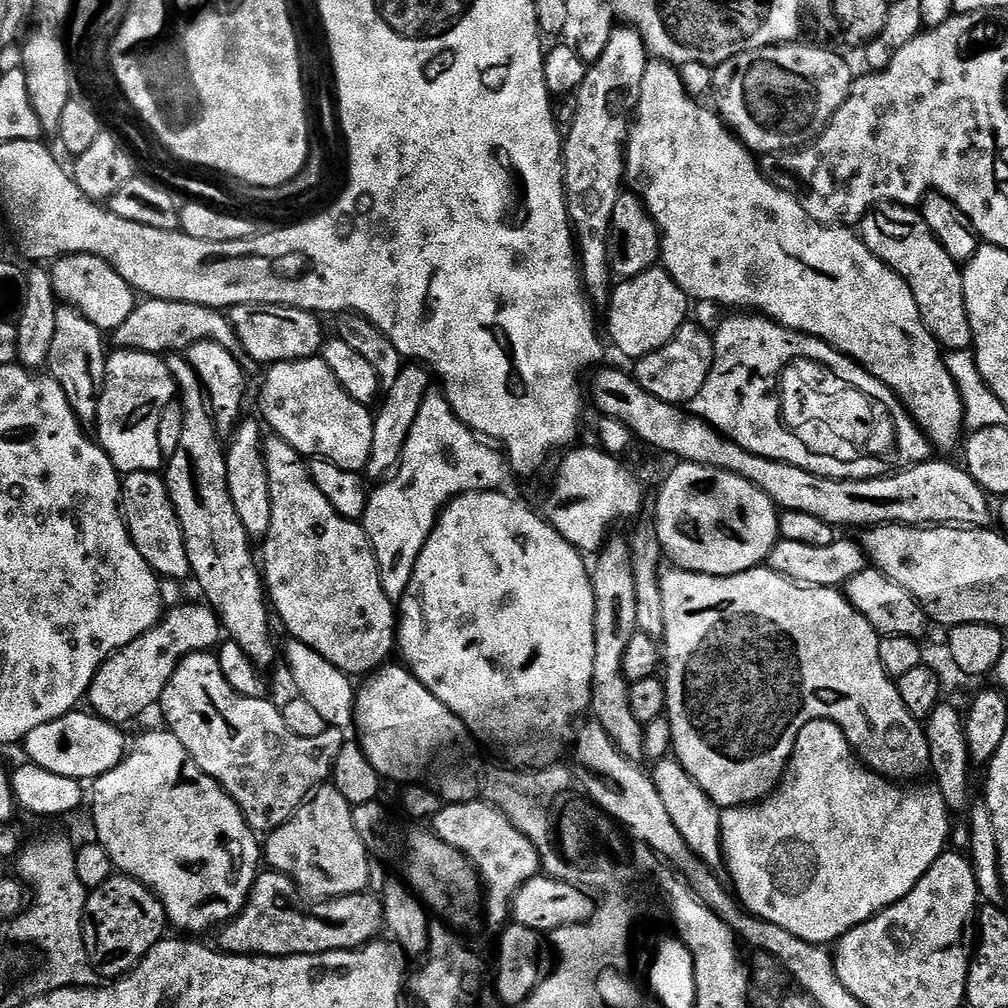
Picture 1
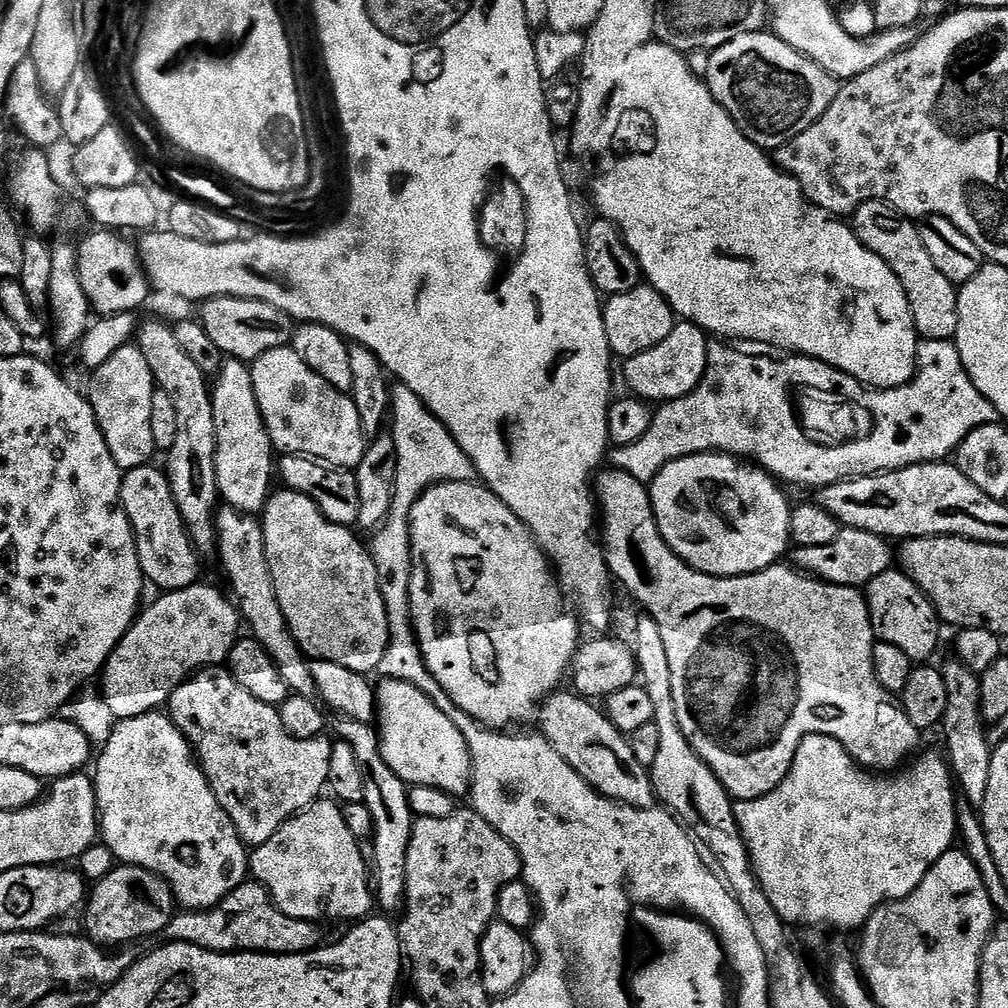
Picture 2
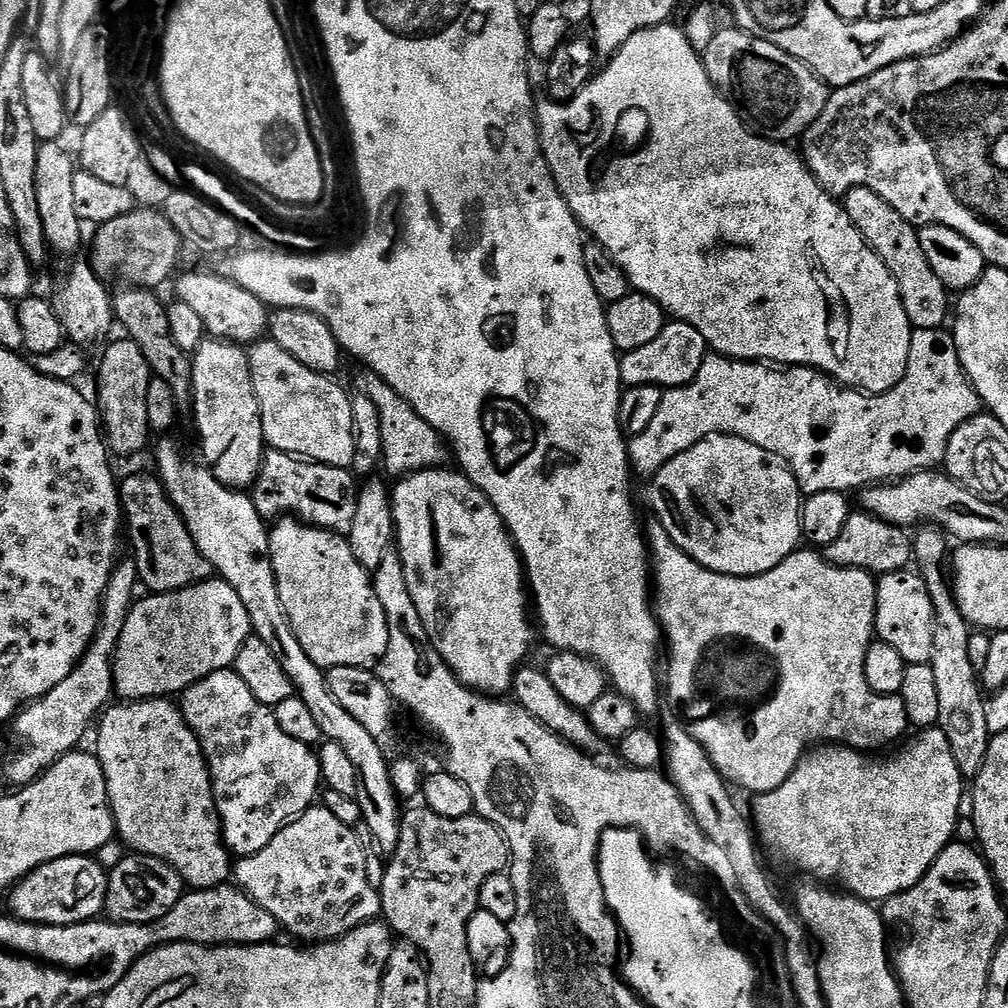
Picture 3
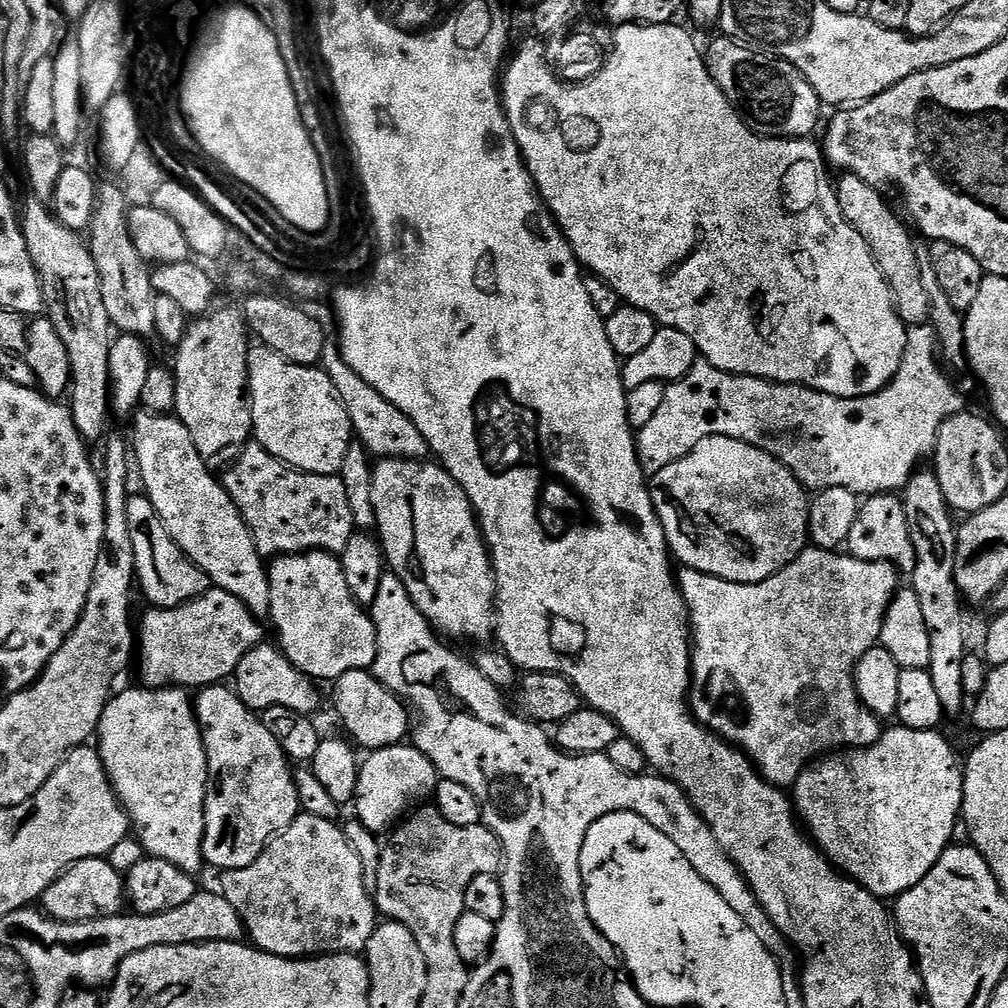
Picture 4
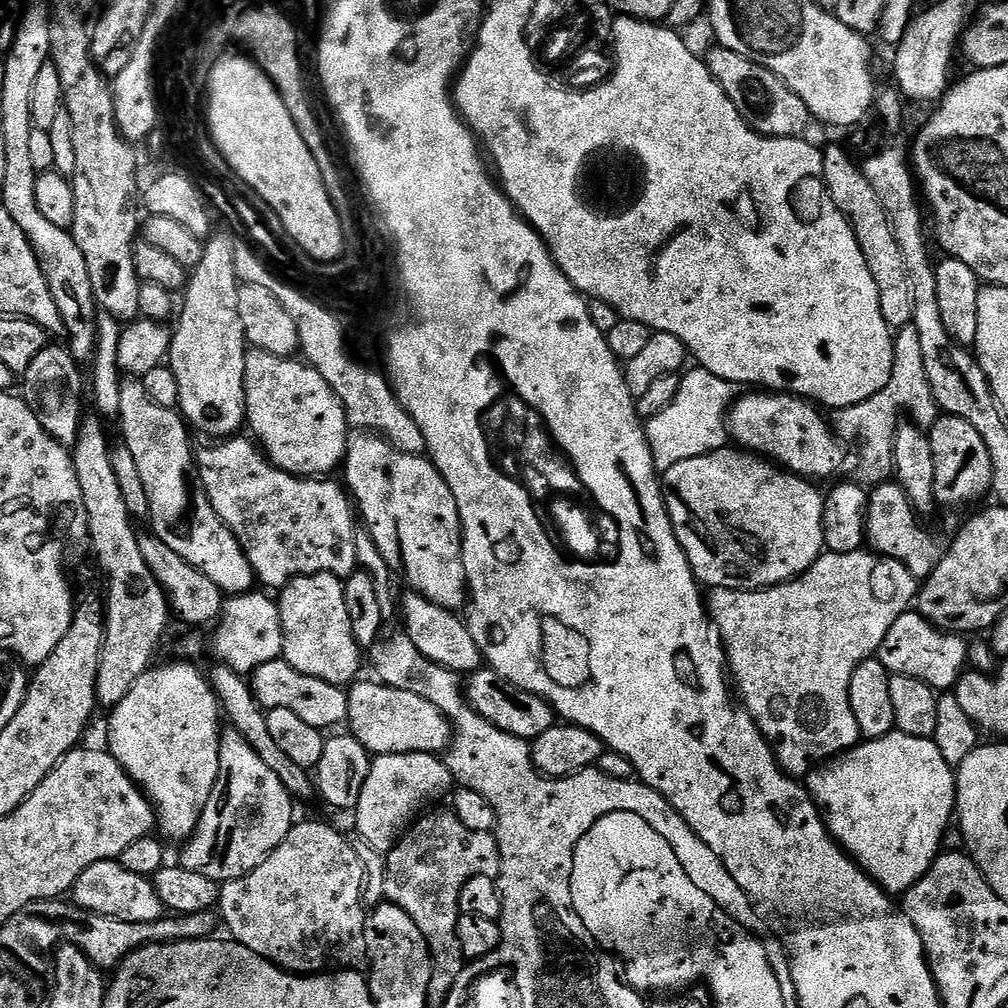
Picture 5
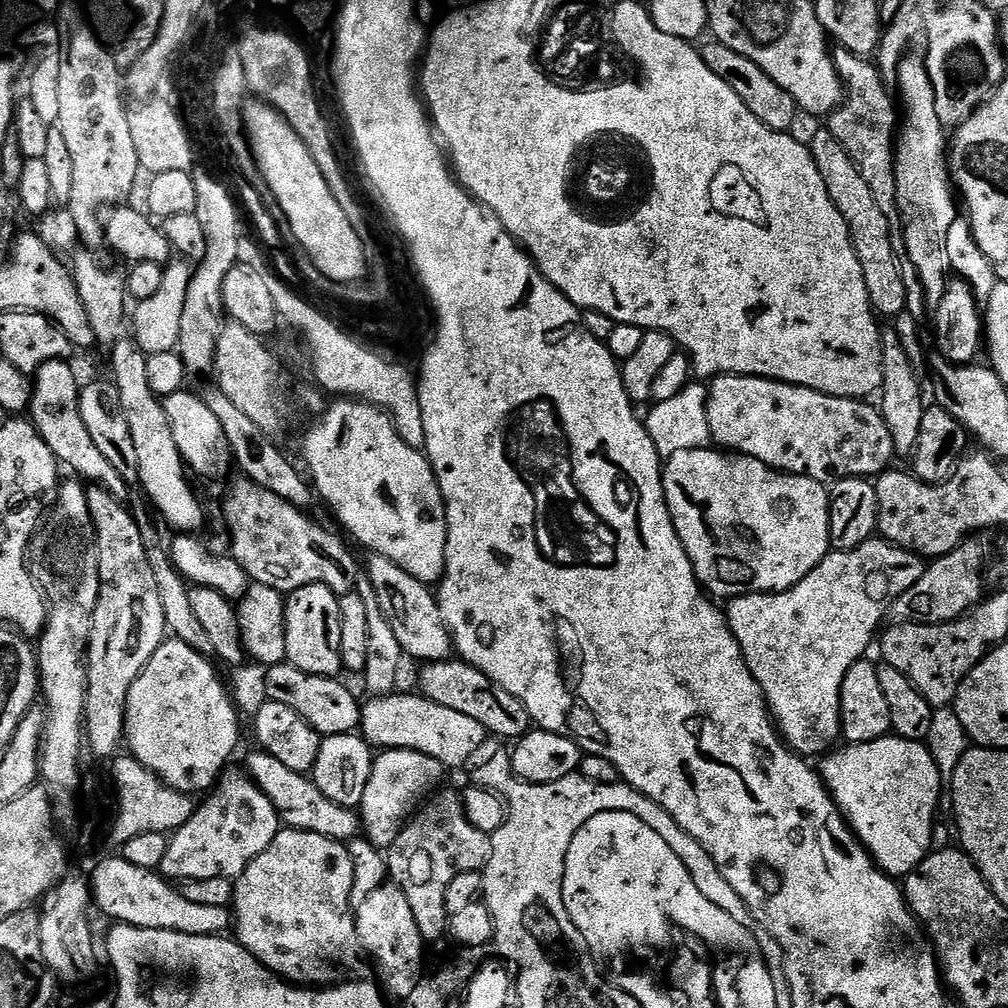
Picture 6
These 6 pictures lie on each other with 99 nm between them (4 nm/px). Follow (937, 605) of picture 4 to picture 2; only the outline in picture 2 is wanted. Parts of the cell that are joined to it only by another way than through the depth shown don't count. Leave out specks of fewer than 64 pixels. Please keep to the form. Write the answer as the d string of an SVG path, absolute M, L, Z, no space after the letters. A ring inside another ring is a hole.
M952 660L942 668L943 681L946 682L946 714L942 721L946 738L946 758L956 779L961 795L974 809L985 804L986 789L990 780L992 745L988 741L987 727L981 714L981 684L979 675L959 660Z

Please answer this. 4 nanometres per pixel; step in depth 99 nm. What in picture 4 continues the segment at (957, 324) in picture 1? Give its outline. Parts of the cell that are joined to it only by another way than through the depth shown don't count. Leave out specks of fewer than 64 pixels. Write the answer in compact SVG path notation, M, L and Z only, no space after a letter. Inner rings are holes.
M844 174L839 179L840 184L838 180L835 185L838 206L846 222L850 222L850 226L854 226L858 234L862 234L866 246L870 246L876 265L882 270L888 288L892 291L896 313L908 326L929 323L932 314L932 299L930 294L926 294L926 286L922 286L922 270L918 266L916 253L917 245L912 244L912 236L908 233L909 225L903 219L900 221L896 217L895 210L880 197L883 196L881 189L870 186L870 182L862 182L862 178L857 176Z

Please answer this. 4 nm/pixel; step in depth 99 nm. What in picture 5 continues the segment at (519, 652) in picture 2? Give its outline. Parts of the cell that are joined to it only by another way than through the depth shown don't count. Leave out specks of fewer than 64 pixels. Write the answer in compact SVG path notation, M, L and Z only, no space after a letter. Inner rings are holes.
M360 430L349 439L348 455L344 457L342 465L343 472L343 483L358 509L359 519L374 538L378 550L382 550L382 558L386 558L389 568L401 568L408 579L407 587L425 596L430 602L443 608L463 609L470 593L464 569L464 553L460 551L460 515L450 486L431 459L424 454L401 452L396 445L388 443L377 433Z

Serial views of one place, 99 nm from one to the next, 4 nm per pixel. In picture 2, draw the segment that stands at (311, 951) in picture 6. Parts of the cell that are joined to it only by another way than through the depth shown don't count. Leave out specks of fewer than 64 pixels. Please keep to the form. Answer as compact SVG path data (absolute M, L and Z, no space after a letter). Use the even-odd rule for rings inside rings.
M321 798L317 800L316 803L305 808L304 811L285 822L274 834L274 838L270 838L270 842L259 844L256 848L251 849L250 876L255 883L262 885L262 887L267 890L270 894L270 898L278 906L278 910L282 910L282 914L286 914L290 918L310 920L313 922L321 922L320 920L352 920L348 922L359 922L365 919L374 908L374 892L370 887L370 871L366 866L366 862L362 860L362 850L360 849L360 845L361 841L350 830L350 826L346 826L343 807L341 807L335 799Z

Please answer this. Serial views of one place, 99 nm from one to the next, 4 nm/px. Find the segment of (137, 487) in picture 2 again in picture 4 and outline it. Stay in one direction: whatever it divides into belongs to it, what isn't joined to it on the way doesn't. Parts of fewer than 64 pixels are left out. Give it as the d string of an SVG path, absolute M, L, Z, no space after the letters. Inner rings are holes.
M129 495L126 506L126 522L130 522L130 542L134 542L134 562L139 591L144 591L144 596L149 600L152 608L177 608L186 602L197 600L210 587L207 574L181 550L178 542L174 542L170 530L166 530L166 522L162 522L158 510L154 510L154 502L150 502L147 495L139 495Z

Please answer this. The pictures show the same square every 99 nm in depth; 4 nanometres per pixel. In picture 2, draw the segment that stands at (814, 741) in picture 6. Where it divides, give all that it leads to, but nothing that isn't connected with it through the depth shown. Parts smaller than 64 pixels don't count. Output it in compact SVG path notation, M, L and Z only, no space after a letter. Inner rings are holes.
M604 470L595 477L594 495L598 505L598 516L602 521L602 547L604 561L613 577L644 607L643 611L658 622L658 630L662 630L662 642L666 645L666 659L670 662L670 679L674 685L674 710L678 710L678 726L682 726L682 734L694 746L696 753L710 766L710 770L722 782L722 786L733 801L753 800L759 796L770 794L786 778L790 766L794 762L794 754L802 742L810 734L822 734L842 742L842 746L852 755L852 759L865 770L884 770L880 768L896 768L920 744L921 729L906 718L903 707L894 701L893 693L888 692L878 682L872 646L874 629L872 615L868 612L868 601L855 588L843 588L837 584L825 584L795 567L783 568L777 562L771 568L761 572L753 572L750 576L708 576L692 568L662 538L660 527L654 514L652 494L649 485L638 478L630 478L630 474L619 470Z

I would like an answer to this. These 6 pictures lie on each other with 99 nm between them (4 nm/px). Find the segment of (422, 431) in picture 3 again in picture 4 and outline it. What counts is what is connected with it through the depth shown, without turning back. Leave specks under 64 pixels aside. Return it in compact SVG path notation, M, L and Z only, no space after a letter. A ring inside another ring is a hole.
M332 346L327 349L326 355L322 361L328 377L334 382L337 394L340 395L341 402L348 412L348 417L352 423L352 431L358 437L359 443L368 449L369 453L376 458L399 458L401 460L419 460L429 455L430 449L426 438L418 430L398 406L386 402L374 386L370 386L344 361L344 355L339 347Z

